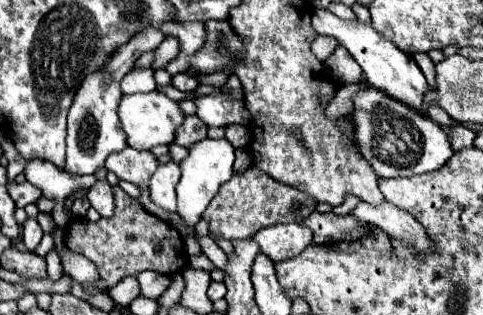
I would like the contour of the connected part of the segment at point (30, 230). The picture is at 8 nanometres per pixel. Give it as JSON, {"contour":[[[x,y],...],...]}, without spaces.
{"contour":[[[27,219],[25,223],[23,223],[23,241],[25,241],[25,245],[27,245],[27,249],[29,251],[35,251],[35,247],[39,245],[39,241],[41,241],[41,237],[43,237],[43,231],[41,231],[41,225],[37,223],[37,219]]]}

